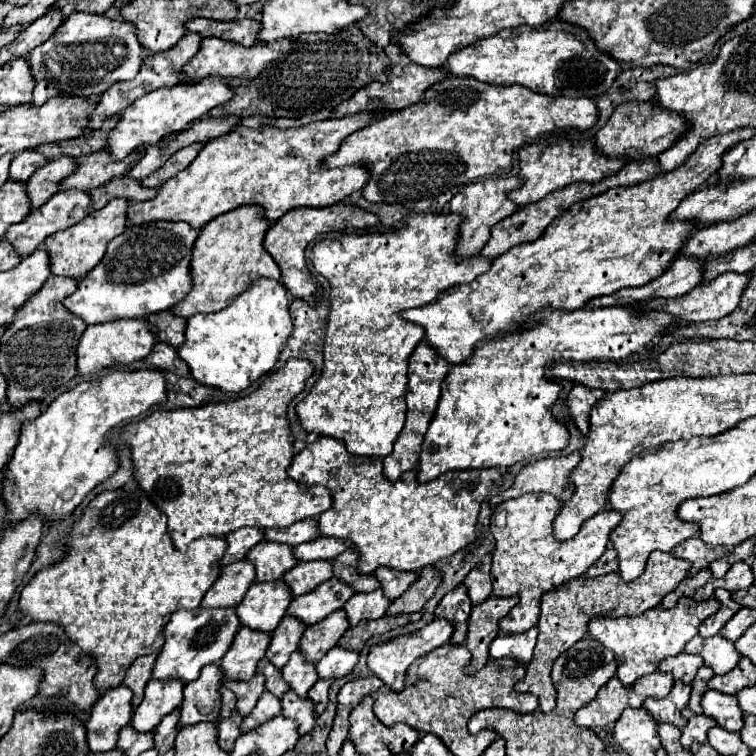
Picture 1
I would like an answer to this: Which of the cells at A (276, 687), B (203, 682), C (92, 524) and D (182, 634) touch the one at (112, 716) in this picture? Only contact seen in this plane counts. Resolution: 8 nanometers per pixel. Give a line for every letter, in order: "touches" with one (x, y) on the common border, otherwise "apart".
A: apart
B: apart
C: touches (111, 688)
D: apart

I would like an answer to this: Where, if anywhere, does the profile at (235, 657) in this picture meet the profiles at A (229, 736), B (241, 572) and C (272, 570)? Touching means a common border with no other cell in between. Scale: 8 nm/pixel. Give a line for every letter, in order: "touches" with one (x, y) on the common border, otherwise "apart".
A: apart
B: apart
C: apart

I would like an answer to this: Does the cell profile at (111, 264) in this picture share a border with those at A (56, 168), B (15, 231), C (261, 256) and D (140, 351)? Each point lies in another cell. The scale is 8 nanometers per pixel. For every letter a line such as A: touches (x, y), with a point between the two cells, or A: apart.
A: apart
B: apart
C: touches (190, 271)
D: touches (117, 319)

